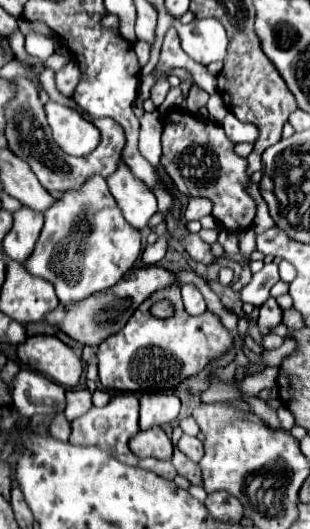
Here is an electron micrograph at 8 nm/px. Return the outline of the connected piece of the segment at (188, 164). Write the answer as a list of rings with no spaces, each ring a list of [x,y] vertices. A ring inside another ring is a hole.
[[[175,109],[165,117],[161,143],[161,167],[175,183],[179,193],[187,197],[209,199],[213,203],[213,217],[221,227],[229,231],[251,229],[255,217],[255,201],[245,191],[251,181],[245,177],[245,159],[235,155],[233,141],[229,141],[219,123],[199,119],[197,115],[191,115],[183,109]]]

